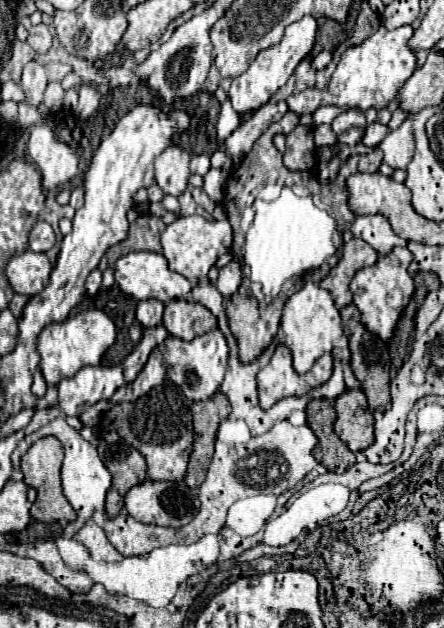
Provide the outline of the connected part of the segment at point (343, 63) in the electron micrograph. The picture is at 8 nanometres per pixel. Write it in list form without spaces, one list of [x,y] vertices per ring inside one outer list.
[[[382,26],[376,34],[364,40],[362,46],[354,46],[344,52],[330,84],[324,90],[306,88],[298,94],[292,94],[286,100],[288,108],[296,114],[312,114],[320,106],[344,106],[344,108],[358,108],[358,110],[386,108],[396,98],[404,82],[416,70],[416,54],[408,46],[412,34],[414,34],[412,26],[400,26],[392,32]]]

